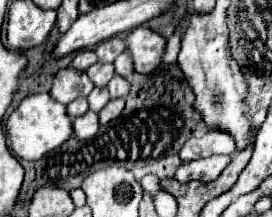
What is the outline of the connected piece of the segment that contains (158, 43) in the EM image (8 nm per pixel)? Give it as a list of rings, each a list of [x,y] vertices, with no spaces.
[[[136,27],[126,35],[126,49],[134,59],[134,69],[150,73],[160,67],[166,39],[148,27]]]

